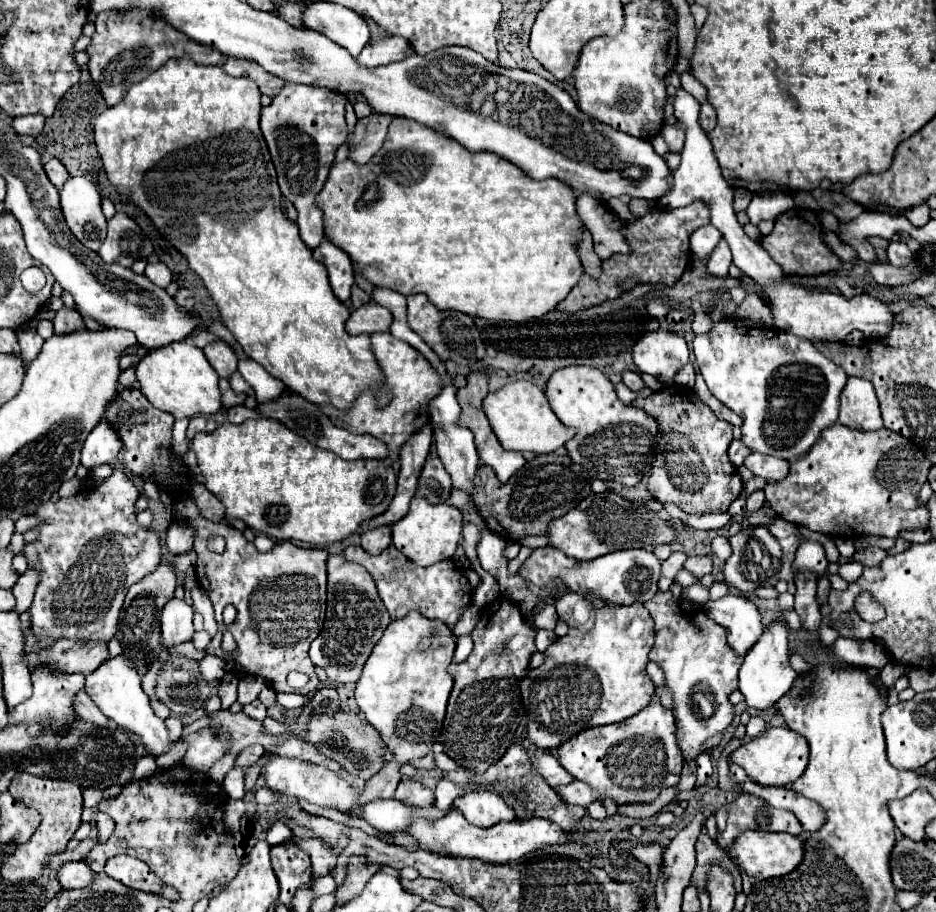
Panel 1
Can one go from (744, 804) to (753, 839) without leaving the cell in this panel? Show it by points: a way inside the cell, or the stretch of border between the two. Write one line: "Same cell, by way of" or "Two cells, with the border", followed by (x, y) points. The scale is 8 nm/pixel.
Two cells, with the border (727, 849), (734, 843), (737, 835), (749, 829), (803, 836)

